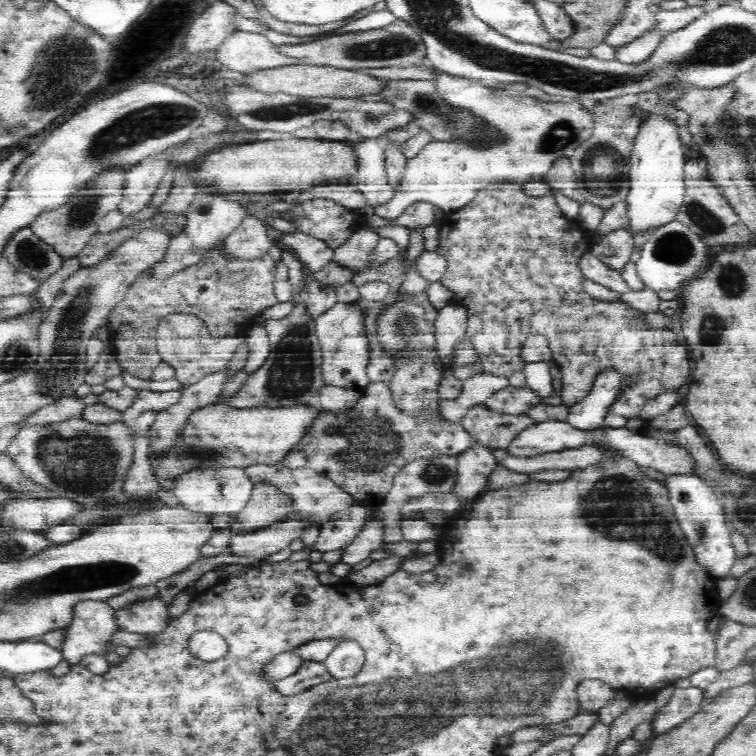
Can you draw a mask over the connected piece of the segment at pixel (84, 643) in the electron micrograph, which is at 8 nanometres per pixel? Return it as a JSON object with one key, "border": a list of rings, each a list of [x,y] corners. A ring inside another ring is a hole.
{"border":[[[80,600],[73,608],[73,620],[63,632],[60,652],[70,665],[79,664],[86,654],[101,654],[110,644],[110,633],[118,629],[113,619],[114,610],[103,600]]]}

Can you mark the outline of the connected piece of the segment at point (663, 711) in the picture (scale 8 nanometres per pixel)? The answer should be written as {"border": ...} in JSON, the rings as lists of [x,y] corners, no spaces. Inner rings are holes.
{"border":[[[693,686],[672,689],[673,693],[668,702],[653,714],[650,728],[655,737],[680,726],[702,708],[703,689]]]}

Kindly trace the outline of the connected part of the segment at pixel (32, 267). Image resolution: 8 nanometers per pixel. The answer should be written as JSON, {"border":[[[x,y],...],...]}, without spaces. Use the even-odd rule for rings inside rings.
{"border":[[[29,226],[18,227],[5,240],[2,256],[41,281],[64,262],[51,246],[34,236]]]}

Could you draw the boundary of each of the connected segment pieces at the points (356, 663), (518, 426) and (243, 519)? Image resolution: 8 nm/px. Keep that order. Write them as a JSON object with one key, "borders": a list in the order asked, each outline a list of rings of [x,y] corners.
{"borders":[[[[340,639],[321,662],[332,679],[355,676],[363,668],[365,652],[354,639]]],[[[485,402],[474,403],[461,419],[461,425],[468,433],[492,450],[507,448],[514,435],[532,423],[534,420],[525,413],[494,410]]],[[[259,480],[255,482],[248,504],[232,517],[230,528],[234,533],[271,528],[286,521],[288,514],[294,512],[295,505],[294,497],[282,487]]]]}

